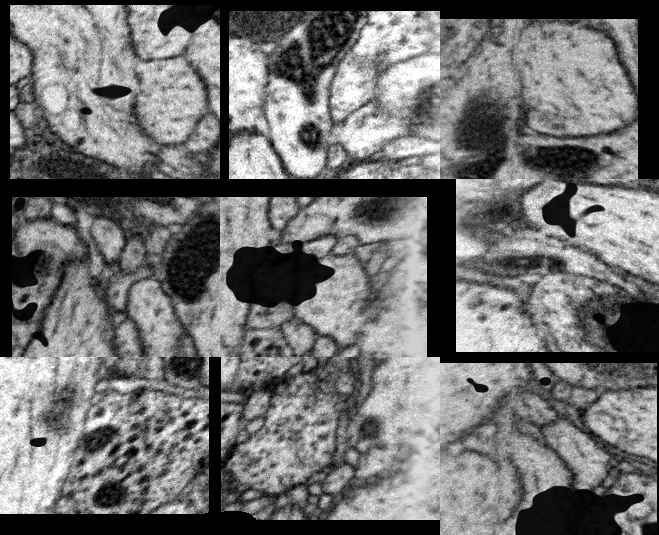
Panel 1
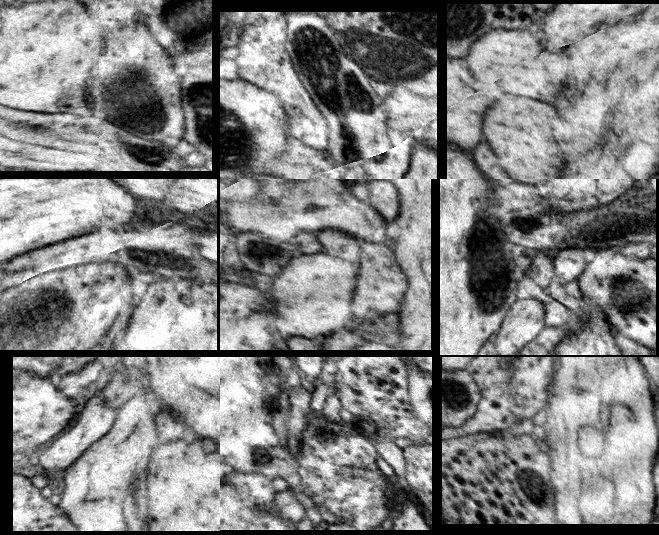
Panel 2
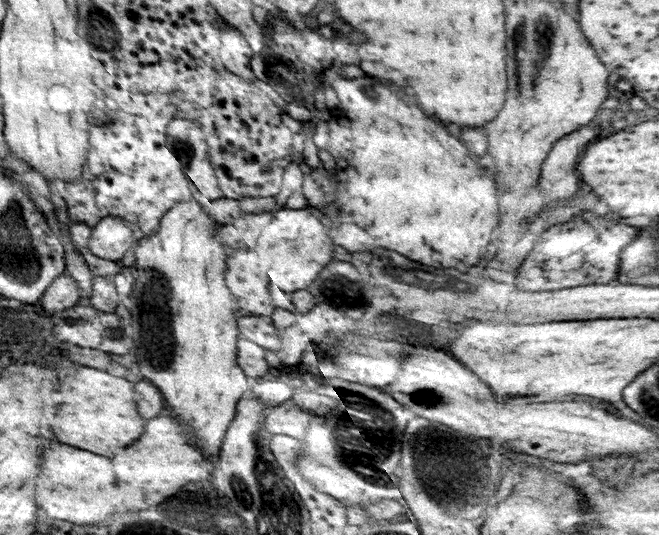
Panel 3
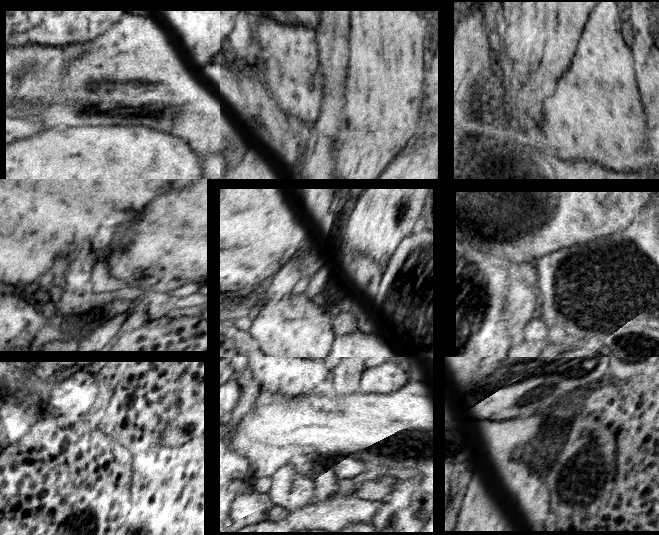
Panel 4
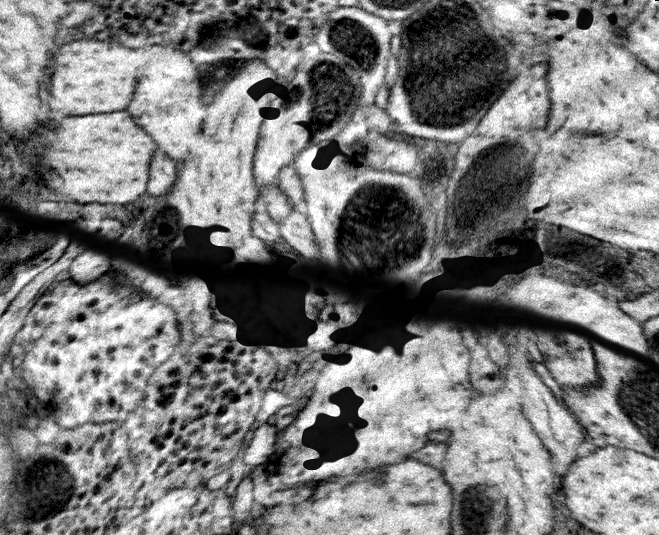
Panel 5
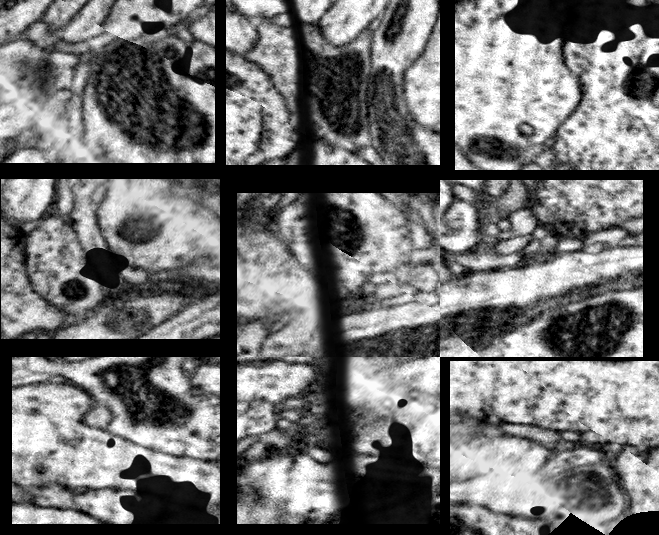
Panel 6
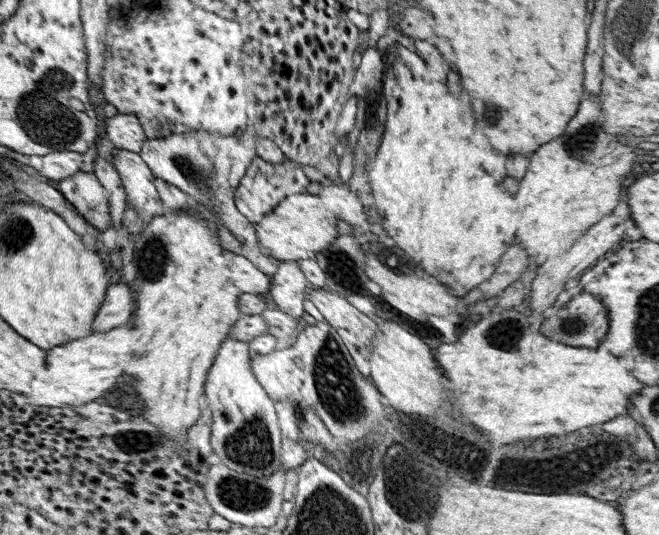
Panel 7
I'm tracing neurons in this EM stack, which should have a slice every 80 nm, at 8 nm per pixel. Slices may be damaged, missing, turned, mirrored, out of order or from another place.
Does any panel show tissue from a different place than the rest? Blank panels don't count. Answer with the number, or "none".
6

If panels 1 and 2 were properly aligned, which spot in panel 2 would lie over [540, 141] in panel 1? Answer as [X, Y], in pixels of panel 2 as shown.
[68, 120]

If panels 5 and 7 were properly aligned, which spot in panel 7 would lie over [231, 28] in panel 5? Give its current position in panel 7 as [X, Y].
[122, 439]

